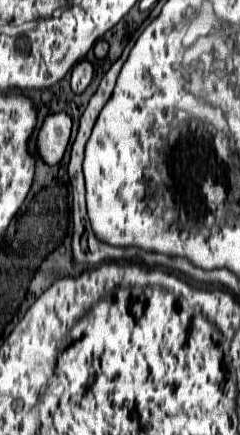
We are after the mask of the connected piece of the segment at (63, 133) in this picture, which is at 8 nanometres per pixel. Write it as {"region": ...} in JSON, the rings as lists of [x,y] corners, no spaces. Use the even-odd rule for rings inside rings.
{"region":[[[66,113],[48,115],[38,133],[38,155],[48,165],[62,161],[72,135],[72,119]]]}

